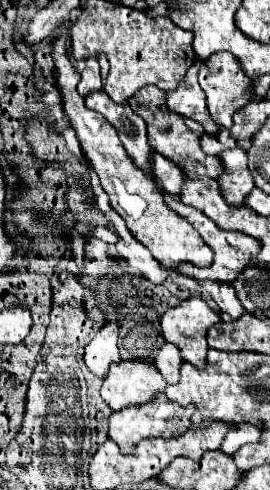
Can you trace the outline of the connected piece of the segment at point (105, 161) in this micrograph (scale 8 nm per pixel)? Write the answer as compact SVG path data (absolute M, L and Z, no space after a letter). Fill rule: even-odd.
M59 29L59 37L55 39L55 49L53 49L53 59L55 59L55 69L57 69L57 87L63 97L63 107L69 113L71 125L77 133L77 139L81 143L83 155L95 169L95 173L101 179L101 187L111 199L111 207L125 219L127 229L133 233L135 239L139 239L151 253L153 257L167 269L173 269L179 261L191 261L195 265L211 265L213 253L211 249L203 243L201 235L175 211L171 211L155 187L155 183L133 165L129 155L125 153L123 145L119 143L119 137L115 135L115 127L111 127L103 115L91 111L85 107L85 99L77 93L77 83L79 83L79 73L71 65L67 51L65 51L65 41L67 41L67 29ZM123 183L125 189L117 189Z

